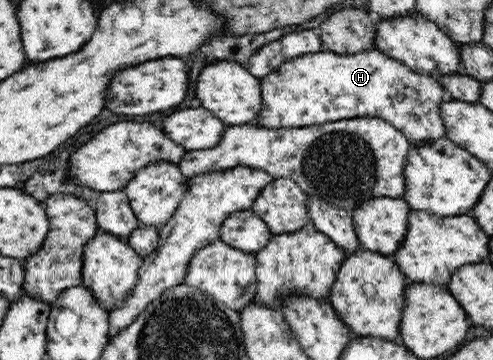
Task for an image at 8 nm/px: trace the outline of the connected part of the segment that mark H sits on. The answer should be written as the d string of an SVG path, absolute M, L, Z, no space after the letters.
M378 49L358 54L336 54L318 51L284 62L276 72L262 78L262 110L254 124L269 129L288 129L336 122L340 118L383 118L395 126L412 143L446 137L444 121L440 118L440 104L453 100L452 95L438 83L438 78L424 76L408 68L403 62L386 56Z

